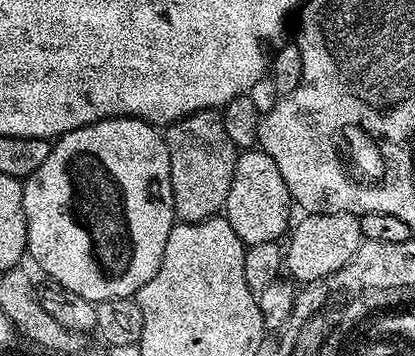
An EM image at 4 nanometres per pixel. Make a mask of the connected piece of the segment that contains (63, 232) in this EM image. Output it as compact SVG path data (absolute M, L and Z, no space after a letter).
M115 116L59 137L52 153L23 181L24 213L28 227L27 255L49 276L53 285L82 298L126 300L135 297L162 262L166 238L174 223L170 150L157 125L136 116Z

